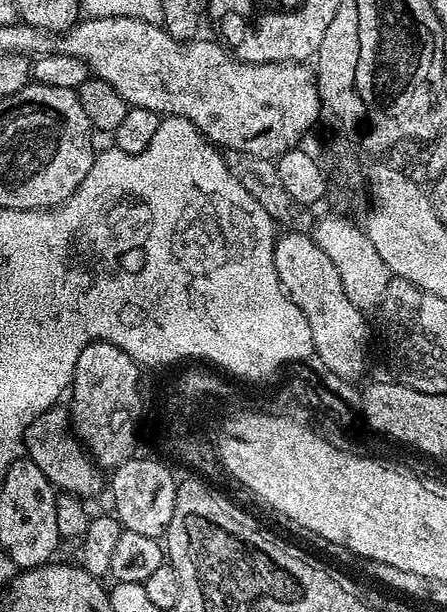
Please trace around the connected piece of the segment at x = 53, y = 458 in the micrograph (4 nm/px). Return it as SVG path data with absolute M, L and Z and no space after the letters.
M56 406L45 410L45 414L41 414L27 427L25 452L30 460L37 462L41 474L45 474L45 478L49 478L51 485L60 493L68 492L80 498L88 498L87 496L97 495L102 488L104 491L104 473L84 447L82 440L76 436L75 429L72 428L71 413L66 407Z

